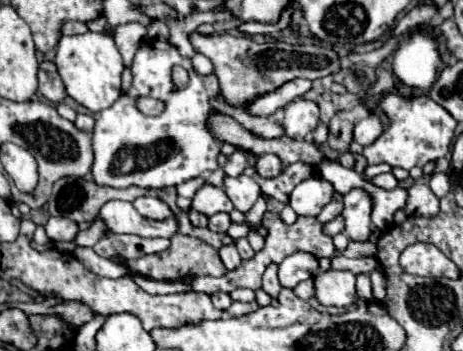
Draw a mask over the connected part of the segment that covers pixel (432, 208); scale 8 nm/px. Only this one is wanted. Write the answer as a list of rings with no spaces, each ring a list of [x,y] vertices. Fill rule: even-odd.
[[[413,185],[409,187],[409,199],[405,205],[405,213],[419,213],[423,217],[431,217],[439,213],[439,201],[437,195],[427,185]]]

